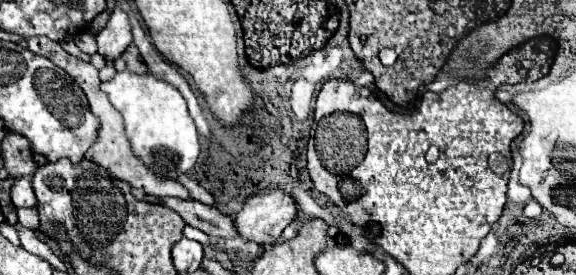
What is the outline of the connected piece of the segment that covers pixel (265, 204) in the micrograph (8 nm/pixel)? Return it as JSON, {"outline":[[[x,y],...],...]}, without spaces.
{"outline":[[[276,190],[262,196],[250,196],[236,214],[238,236],[256,244],[274,244],[282,230],[296,218],[296,204],[290,194]]]}

